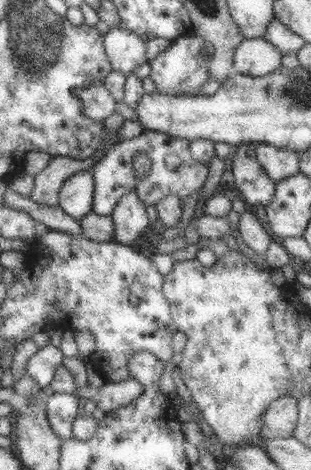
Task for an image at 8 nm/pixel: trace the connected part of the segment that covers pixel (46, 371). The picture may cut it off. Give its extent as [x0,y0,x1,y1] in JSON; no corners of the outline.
[27,343,65,389]

